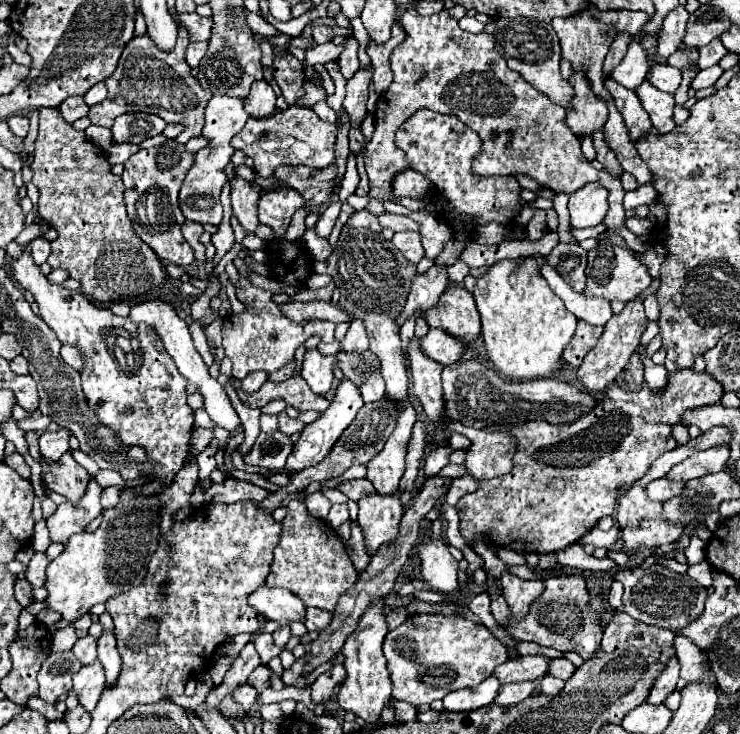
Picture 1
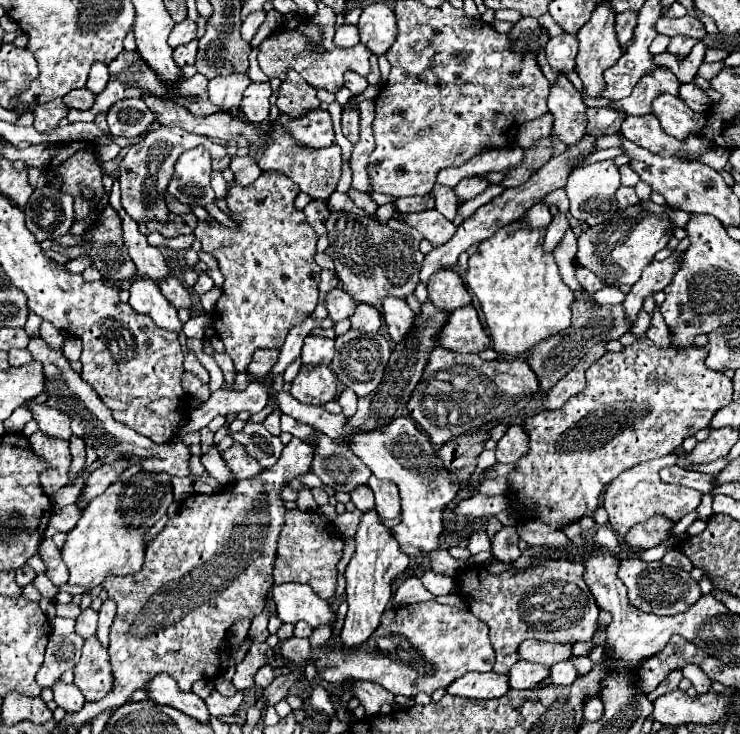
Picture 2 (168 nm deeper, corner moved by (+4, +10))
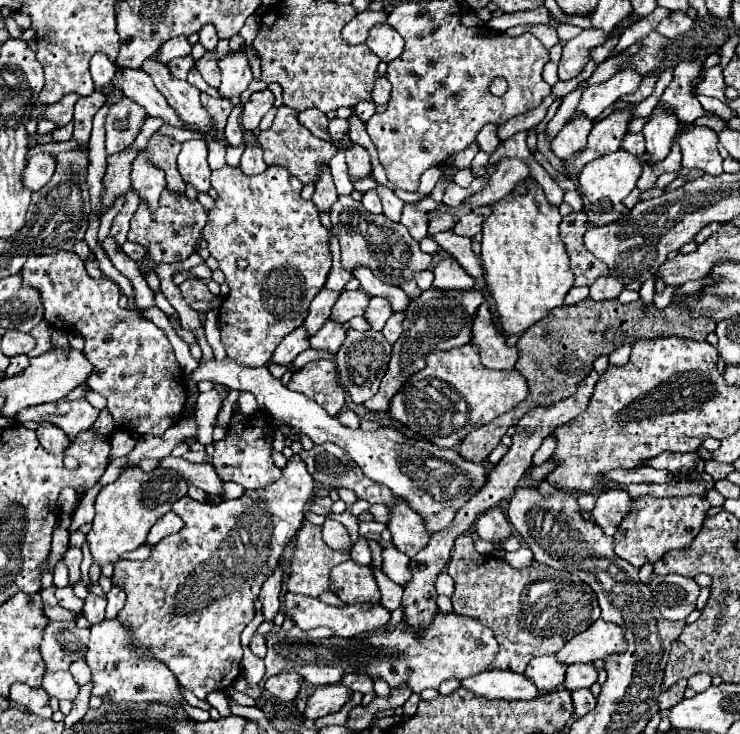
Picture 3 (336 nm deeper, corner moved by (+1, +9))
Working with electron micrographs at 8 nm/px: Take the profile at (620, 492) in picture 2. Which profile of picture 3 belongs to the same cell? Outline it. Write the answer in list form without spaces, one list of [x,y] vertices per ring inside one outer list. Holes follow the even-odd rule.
[[[625,489],[599,493],[591,515],[595,523],[603,527],[605,535],[615,535],[615,531],[619,531],[619,523],[623,521],[623,515],[627,515],[627,509],[631,509],[631,501],[633,497]]]

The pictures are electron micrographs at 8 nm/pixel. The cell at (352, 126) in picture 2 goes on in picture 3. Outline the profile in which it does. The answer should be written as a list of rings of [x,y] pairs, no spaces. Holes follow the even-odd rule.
[[[351,143],[347,149],[347,165],[349,165],[349,177],[351,181],[371,175],[371,161],[369,151],[357,143]]]

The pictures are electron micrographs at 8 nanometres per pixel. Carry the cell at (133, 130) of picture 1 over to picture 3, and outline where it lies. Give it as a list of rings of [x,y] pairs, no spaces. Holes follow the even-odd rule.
[[[121,99],[119,103],[115,103],[105,117],[107,153],[113,155],[131,145],[147,119],[147,111],[143,111],[143,107],[139,107],[137,103],[131,103],[131,99]]]

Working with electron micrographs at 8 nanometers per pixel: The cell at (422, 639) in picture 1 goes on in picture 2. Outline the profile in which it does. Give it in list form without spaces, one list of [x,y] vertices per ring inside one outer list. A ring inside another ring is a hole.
[[[436,600],[386,610],[372,638],[354,648],[344,646],[340,640],[326,640],[312,648],[308,638],[290,636],[280,640],[278,652],[282,660],[294,666],[306,666],[312,660],[318,676],[330,684],[342,684],[350,678],[368,680],[408,698],[418,692],[432,694],[438,688],[448,688],[468,672],[490,672],[494,666],[488,626],[464,608],[442,606]]]

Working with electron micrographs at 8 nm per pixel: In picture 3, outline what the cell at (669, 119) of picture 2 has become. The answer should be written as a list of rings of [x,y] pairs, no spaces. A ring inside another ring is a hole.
[[[681,123],[683,131],[675,135],[675,143],[681,147],[683,153],[683,167],[689,169],[703,169],[709,175],[723,173],[723,157],[717,151],[719,135],[705,127],[693,123]]]

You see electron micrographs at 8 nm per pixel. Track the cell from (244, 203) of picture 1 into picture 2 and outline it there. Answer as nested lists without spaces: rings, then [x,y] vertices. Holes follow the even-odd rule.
[[[236,156],[236,158],[230,162],[230,168],[234,170],[236,182],[240,182],[242,186],[252,184],[252,182],[262,174],[262,170],[258,168],[258,164],[256,164],[256,160],[254,160],[252,156],[244,156],[244,158],[238,158],[238,156]]]

